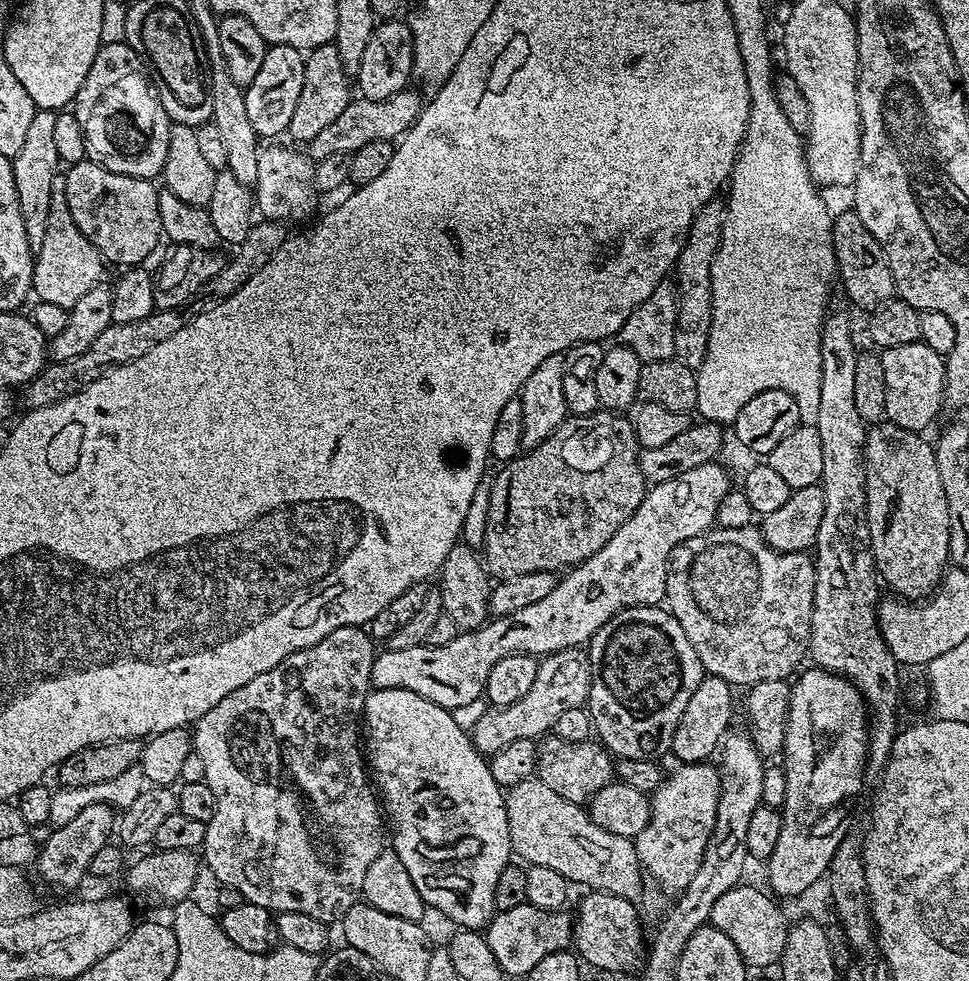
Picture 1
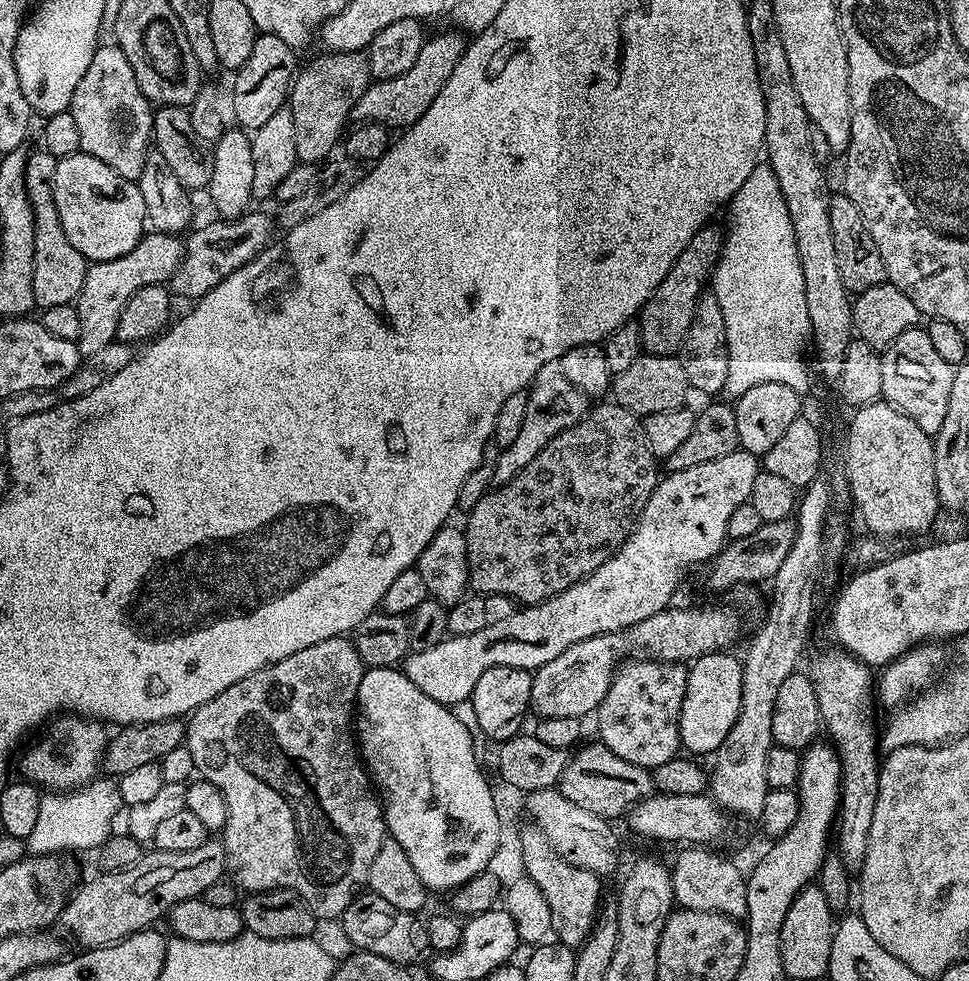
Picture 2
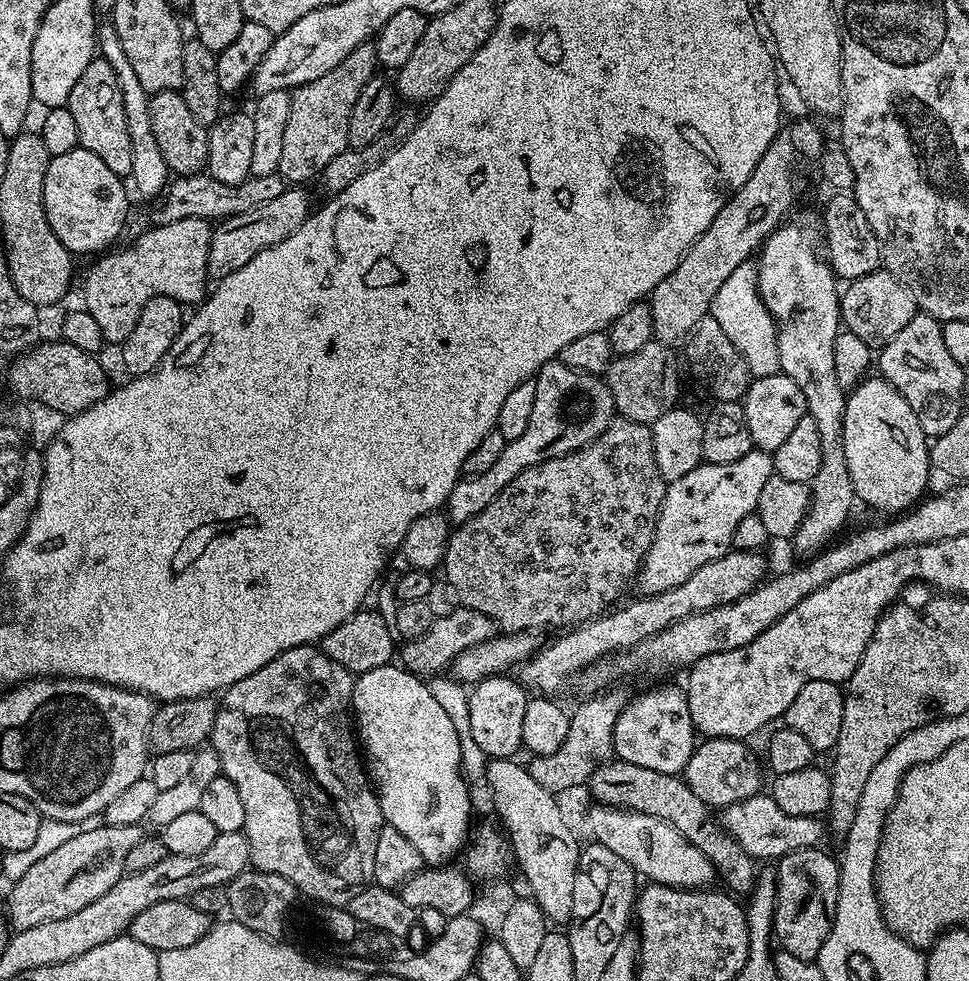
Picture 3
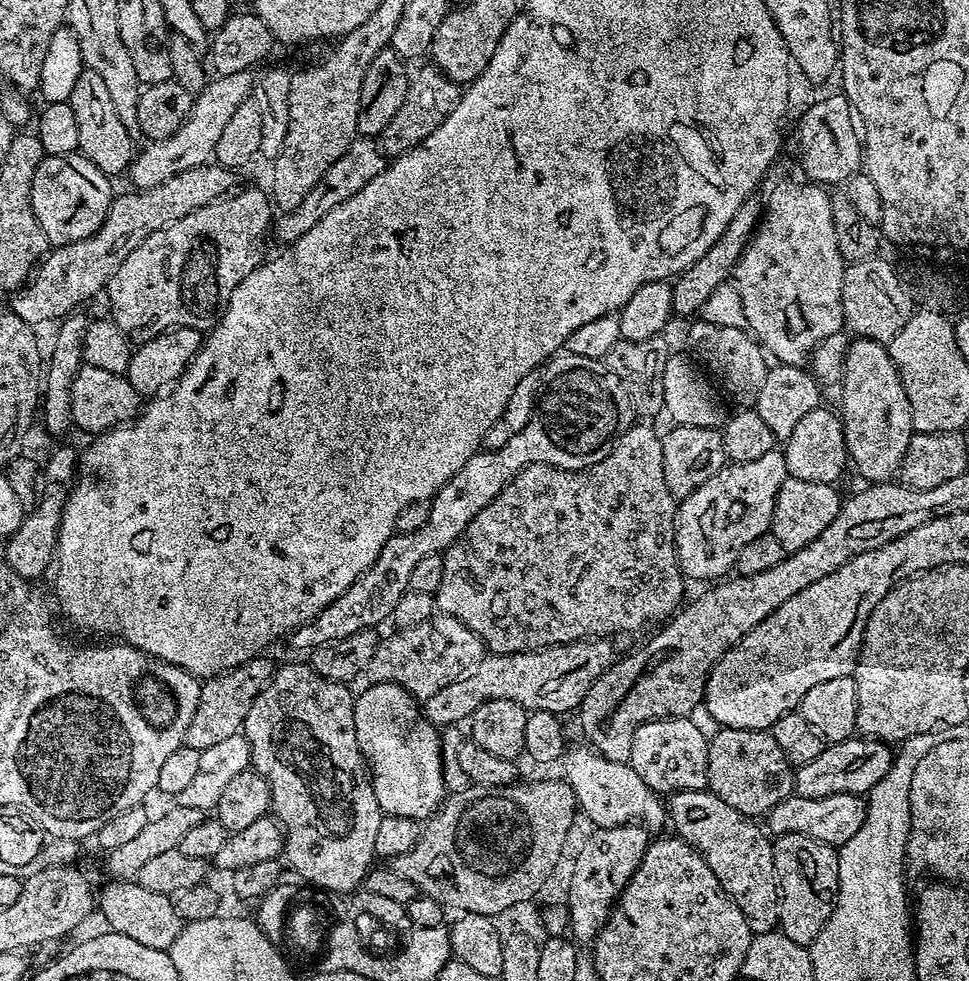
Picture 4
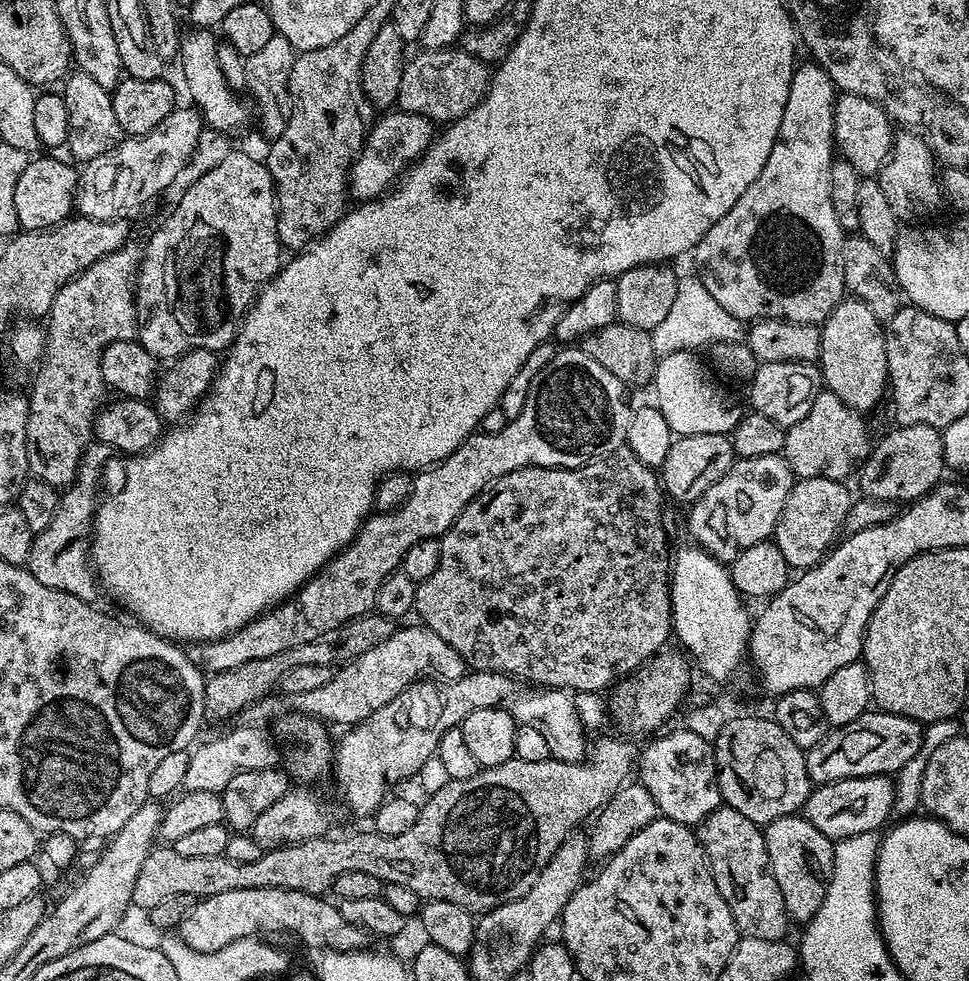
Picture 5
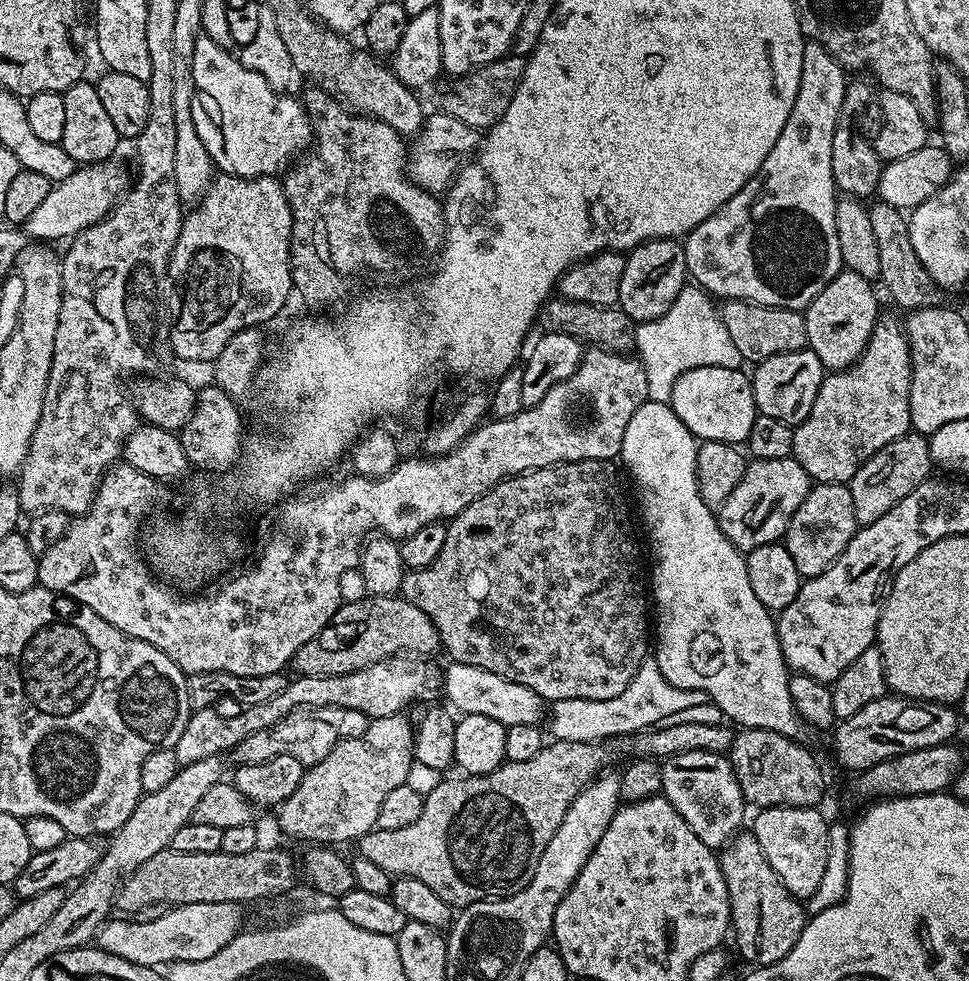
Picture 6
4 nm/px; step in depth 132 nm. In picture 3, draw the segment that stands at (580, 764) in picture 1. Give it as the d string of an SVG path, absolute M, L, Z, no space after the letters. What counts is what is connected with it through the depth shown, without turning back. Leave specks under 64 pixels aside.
M613 759L594 770L586 788L592 791L593 801L608 804L611 808L628 808L631 812L650 814L670 822L691 844L698 846L706 858L710 858L712 867L716 869L719 879L724 879L723 887L729 893L751 893L758 875L757 865L729 832L724 831L717 821L716 824L712 821L713 809L702 802L679 775L658 774L658 770L646 770L646 766L634 766L634 762Z

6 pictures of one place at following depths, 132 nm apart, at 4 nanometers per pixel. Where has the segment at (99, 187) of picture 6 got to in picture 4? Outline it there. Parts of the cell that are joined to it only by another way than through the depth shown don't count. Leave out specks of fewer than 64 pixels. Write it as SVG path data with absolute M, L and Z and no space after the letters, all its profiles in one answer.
M246 70L233 74L218 74L209 79L208 84L195 95L191 110L182 126L170 138L149 141L141 151L137 151L128 169L128 177L135 183L133 185L137 189L156 186L182 170L207 163L213 157L219 135L226 123L230 122L234 110L249 99L254 82L252 75L250 70Z

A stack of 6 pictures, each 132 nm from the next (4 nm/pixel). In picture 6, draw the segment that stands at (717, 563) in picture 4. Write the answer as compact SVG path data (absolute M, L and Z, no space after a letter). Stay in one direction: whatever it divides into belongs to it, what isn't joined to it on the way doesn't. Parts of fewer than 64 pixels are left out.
M792 456L777 460L753 459L742 474L742 482L730 490L730 498L718 510L722 534L733 546L747 553L751 548L775 544L783 537L790 518L806 498L810 478Z

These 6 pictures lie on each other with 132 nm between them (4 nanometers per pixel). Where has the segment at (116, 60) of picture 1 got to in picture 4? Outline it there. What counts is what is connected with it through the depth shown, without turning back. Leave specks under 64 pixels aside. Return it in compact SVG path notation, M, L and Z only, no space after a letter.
M85 68L82 74L78 74L78 82L74 82L74 94L70 94L68 105L74 110L74 118L78 118L79 155L94 162L94 166L110 178L116 178L119 172L125 173L134 157L134 136L126 130L126 126L122 126L122 118L118 118L118 110L114 110L110 93L94 70Z

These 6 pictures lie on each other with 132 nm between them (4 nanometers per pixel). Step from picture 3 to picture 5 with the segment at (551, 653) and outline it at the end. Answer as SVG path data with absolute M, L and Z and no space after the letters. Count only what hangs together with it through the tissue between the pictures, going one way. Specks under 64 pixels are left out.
M475 670L469 671L457 680L437 682L431 678L421 678L416 683L406 686L402 694L390 698L386 706L374 710L370 718L366 718L360 724L351 725L341 740L339 737L334 748L334 777L336 776L337 782L340 783L340 792L344 795L349 810L356 816L371 817L389 795L388 783L391 780L404 780L407 776L415 777L421 766L431 756L436 755L442 734L446 734L446 730L451 728L459 728L474 710L498 708L511 701L514 696L512 684L514 685L513 677L501 672Z

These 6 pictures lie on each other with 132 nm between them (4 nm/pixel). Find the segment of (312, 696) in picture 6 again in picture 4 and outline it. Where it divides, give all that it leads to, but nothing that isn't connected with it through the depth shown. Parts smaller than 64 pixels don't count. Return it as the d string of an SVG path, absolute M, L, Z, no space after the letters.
M433 614L420 625L401 628L393 631L392 634L393 636L386 638L384 636L376 645L372 660L366 667L366 672L372 675L373 681L397 684L408 691L411 696L417 698L433 696L438 690L442 690L442 686L450 686L450 682L454 682L465 672L470 671L486 654L485 646L478 638L478 634L474 634L474 630L470 630L453 616Z

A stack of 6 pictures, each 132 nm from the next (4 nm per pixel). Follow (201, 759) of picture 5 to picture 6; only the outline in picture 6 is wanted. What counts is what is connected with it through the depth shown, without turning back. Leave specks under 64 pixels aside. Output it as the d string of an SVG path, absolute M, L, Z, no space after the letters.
M296 708L282 717L280 721L275 722L274 725L268 726L264 730L258 730L257 733L250 734L244 741L238 742L236 747L232 749L230 756L231 759L236 759L237 765L242 765L266 762L270 758L278 758L278 754L290 754L290 758L298 758L298 762L302 762L305 766L311 766L322 762L322 758L326 758L326 754L330 754L330 750L334 750L334 746L339 740L359 733L365 724L366 718L361 712L354 710L346 710L345 708Z

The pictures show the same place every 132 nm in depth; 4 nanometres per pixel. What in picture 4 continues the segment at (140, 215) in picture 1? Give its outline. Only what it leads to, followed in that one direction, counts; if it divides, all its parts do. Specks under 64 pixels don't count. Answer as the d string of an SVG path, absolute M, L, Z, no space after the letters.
M45 156L34 170L34 182L30 198L34 206L34 218L42 226L49 245L59 246L90 238L106 218L114 199L113 181L94 162L85 156Z

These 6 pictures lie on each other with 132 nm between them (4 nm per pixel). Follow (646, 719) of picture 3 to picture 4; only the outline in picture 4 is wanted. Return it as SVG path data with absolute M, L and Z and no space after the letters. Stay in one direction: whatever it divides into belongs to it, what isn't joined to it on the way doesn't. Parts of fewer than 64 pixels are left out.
M666 716L662 720L647 720L634 730L630 742L628 763L657 794L708 788L707 750L709 737L688 716Z

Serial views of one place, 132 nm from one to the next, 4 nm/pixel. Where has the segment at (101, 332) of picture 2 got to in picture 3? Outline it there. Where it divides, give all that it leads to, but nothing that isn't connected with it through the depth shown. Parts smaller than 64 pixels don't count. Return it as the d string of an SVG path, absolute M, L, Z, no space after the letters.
M182 218L178 222L158 224L149 227L149 232L144 232L137 238L136 244L124 248L121 252L109 251L101 255L92 264L92 269L84 276L84 304L83 311L98 322L102 330L102 338L105 345L119 346L134 330L134 322L138 322L138 314L142 314L142 306L155 296L165 296L180 301L181 305L196 306L205 299L204 280L209 279L208 251L210 250L210 238L213 225L202 218Z

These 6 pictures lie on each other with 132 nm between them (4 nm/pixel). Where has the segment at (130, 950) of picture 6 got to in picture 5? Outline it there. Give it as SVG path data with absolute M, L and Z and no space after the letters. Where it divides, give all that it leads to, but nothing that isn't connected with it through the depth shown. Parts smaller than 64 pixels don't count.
M281 888L226 890L226 894L197 899L178 929L184 944L199 952L217 952L235 940L268 938L271 932L289 932L308 948L330 952L359 952L365 947L366 941L366 933L346 922L339 907L331 899L306 894L302 890Z

